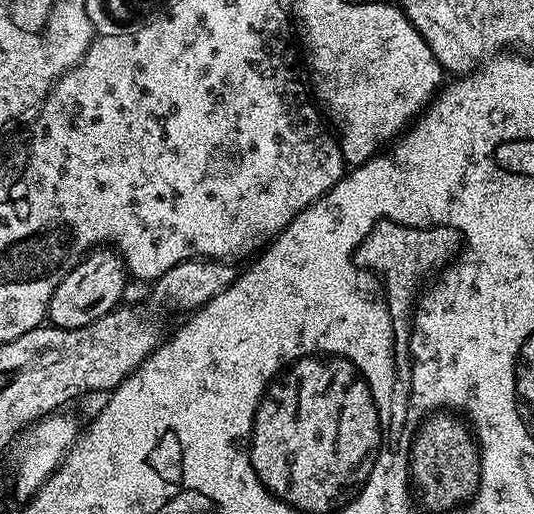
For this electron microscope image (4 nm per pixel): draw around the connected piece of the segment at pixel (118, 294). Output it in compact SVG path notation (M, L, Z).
M100 246L87 253L75 265L73 271L53 290L53 298L47 303L47 316L56 328L80 328L95 324L97 318L114 312L120 307L123 287L129 281L129 273L123 257L111 246Z

